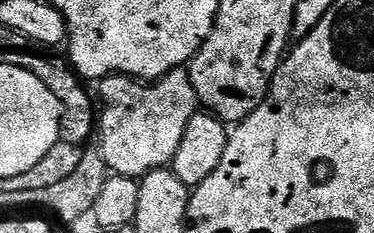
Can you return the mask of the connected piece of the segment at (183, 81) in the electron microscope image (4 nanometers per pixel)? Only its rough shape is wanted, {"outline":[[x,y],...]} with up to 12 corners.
{"outline":[[187,70],[99,80],[109,172],[167,168],[198,111]]}

